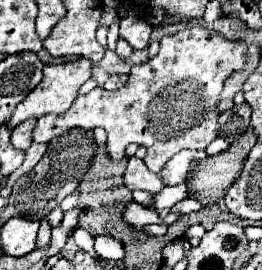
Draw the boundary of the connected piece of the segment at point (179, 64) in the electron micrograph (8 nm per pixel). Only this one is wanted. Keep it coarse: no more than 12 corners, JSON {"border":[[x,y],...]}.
{"border":[[201,25],[163,37],[123,89],[95,87],[43,115],[35,143],[71,127],[125,133],[159,173],[219,133],[245,45]]}

